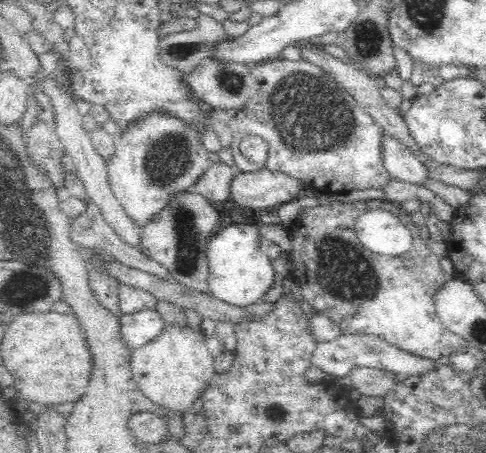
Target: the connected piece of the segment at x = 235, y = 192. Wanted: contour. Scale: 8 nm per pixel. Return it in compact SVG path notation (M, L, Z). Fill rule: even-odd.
M266 167L235 176L231 184L231 195L240 206L256 211L295 201L305 189L305 184L294 174Z

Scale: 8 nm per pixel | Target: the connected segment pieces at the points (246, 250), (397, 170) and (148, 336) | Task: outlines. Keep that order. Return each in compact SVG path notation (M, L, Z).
M231 224L222 231L217 230L207 242L207 283L210 295L216 300L242 308L264 302L264 295L274 286L276 271L272 259L259 249L259 234L256 225Z
M384 138L384 166L394 180L408 185L426 186L430 180L426 167L400 144Z
M140 311L123 316L121 333L130 346L137 348L156 340L167 328L160 311Z

